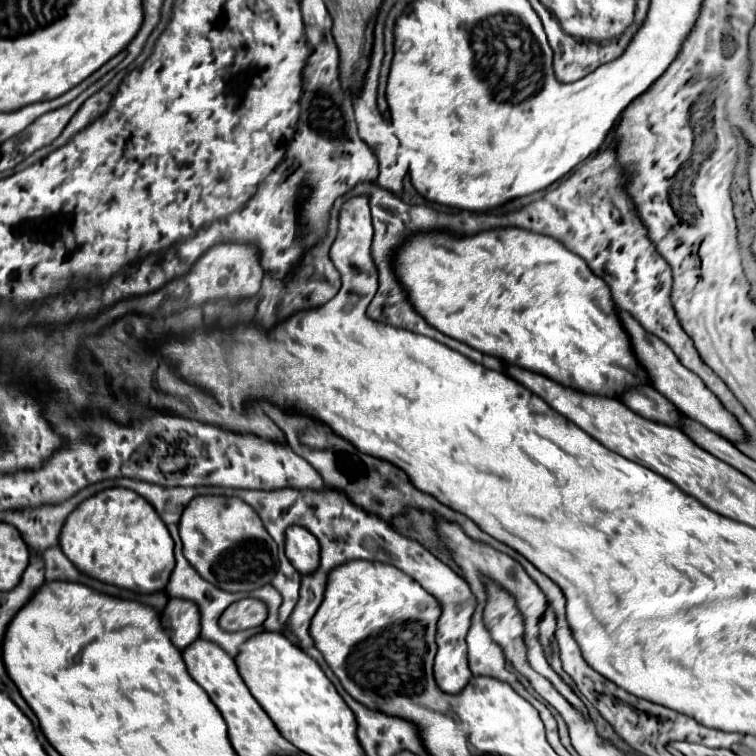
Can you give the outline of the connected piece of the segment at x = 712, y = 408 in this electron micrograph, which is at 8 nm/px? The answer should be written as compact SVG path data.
M620 312L620 320L622 320L626 332L632 336L632 348L636 348L636 356L640 356L640 364L644 364L644 368L648 368L648 372L652 374L652 386L660 394L664 394L670 402L674 402L682 414L704 424L718 436L724 436L726 440L730 440L732 444L744 444L750 438L746 434L744 426L736 420L736 416L724 408L724 404L718 400L718 396L714 392L708 390L708 386L700 380L700 376L696 376L688 368L684 368L684 364L680 364L680 360L676 358L672 348L668 348L668 344L664 344L658 336L644 332L644 328L640 328L640 324L636 324L636 320L632 320L632 316L628 316L628 312Z

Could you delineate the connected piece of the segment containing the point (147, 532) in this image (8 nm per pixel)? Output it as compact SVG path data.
M110 488L84 500L64 524L60 548L86 576L138 594L166 588L174 570L174 542L156 510L136 492Z

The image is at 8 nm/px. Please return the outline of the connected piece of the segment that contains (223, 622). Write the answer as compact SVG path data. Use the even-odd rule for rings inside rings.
M244 598L234 604L230 604L222 616L220 616L220 628L228 632L238 632L238 630L248 630L262 626L268 616L268 608L262 600L256 598Z

